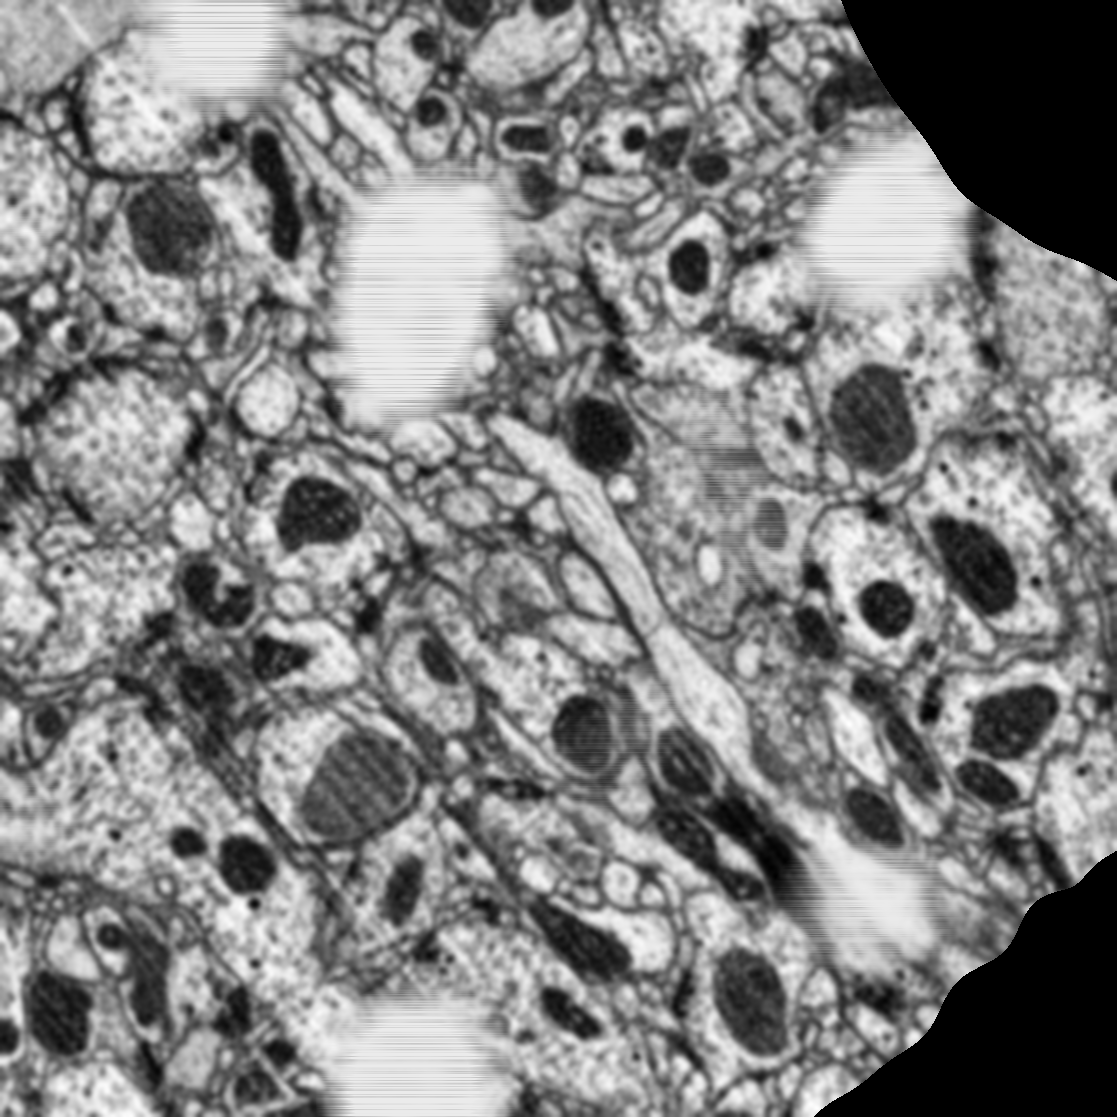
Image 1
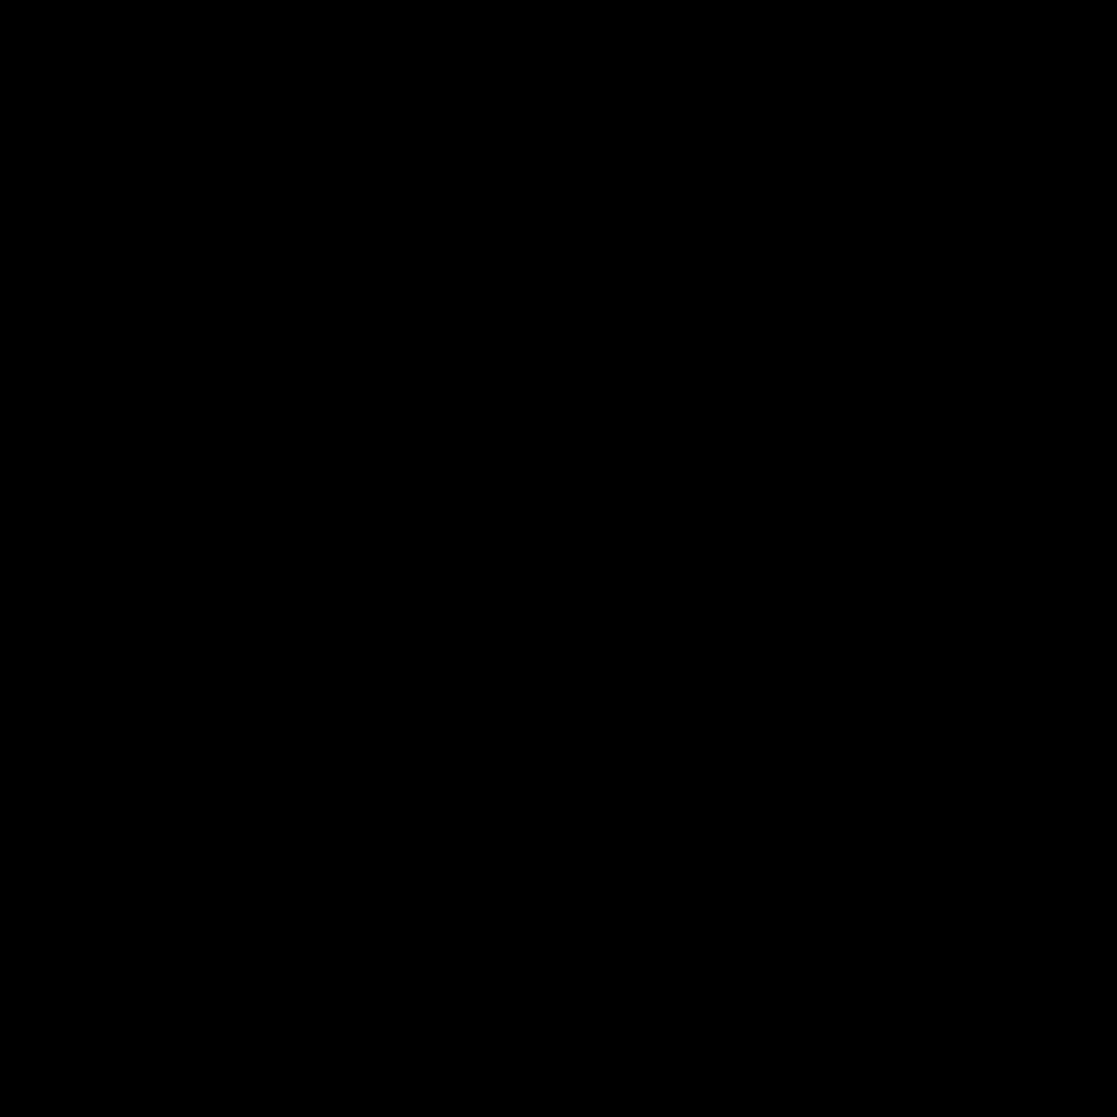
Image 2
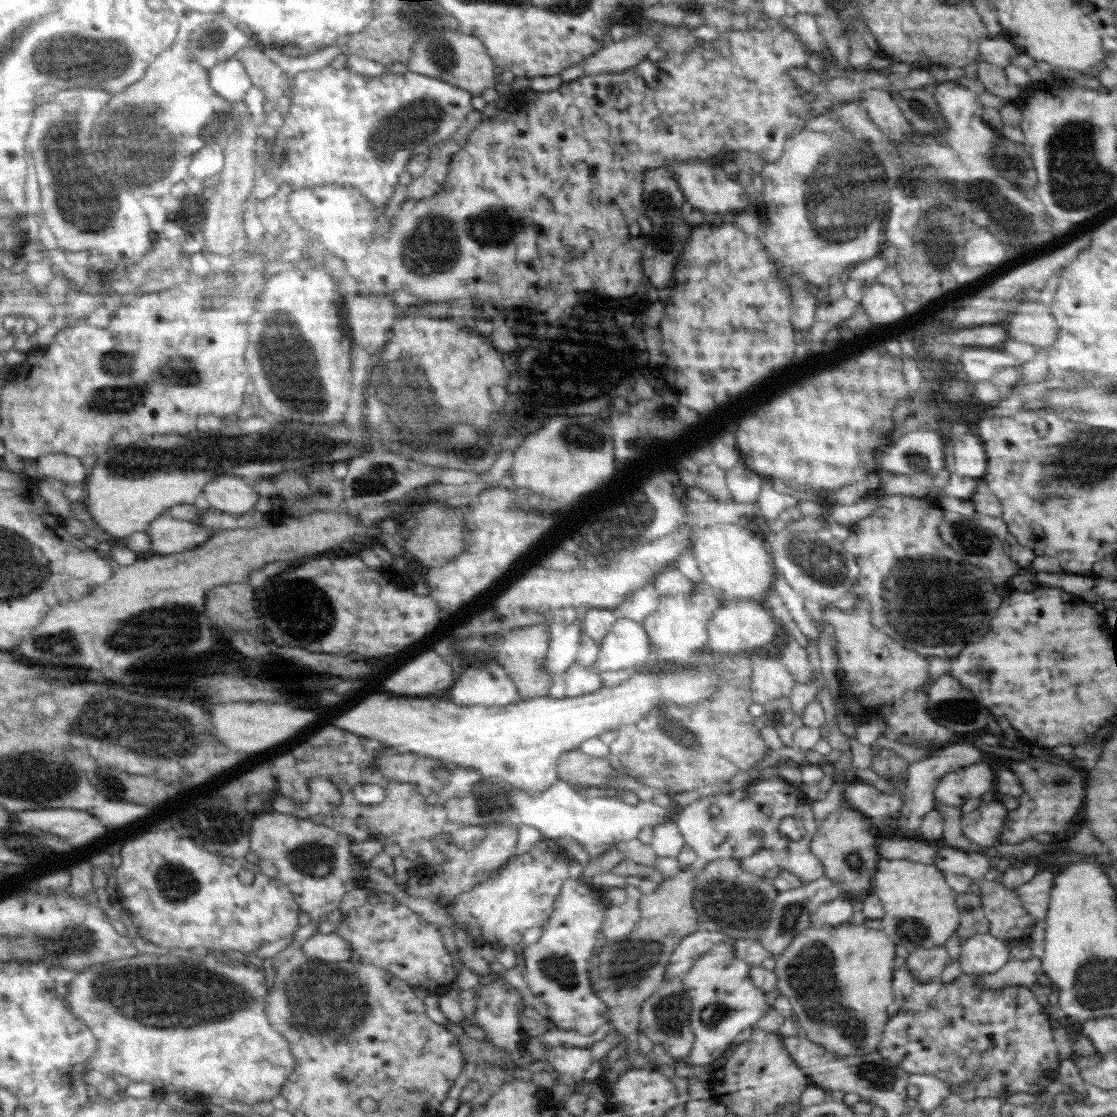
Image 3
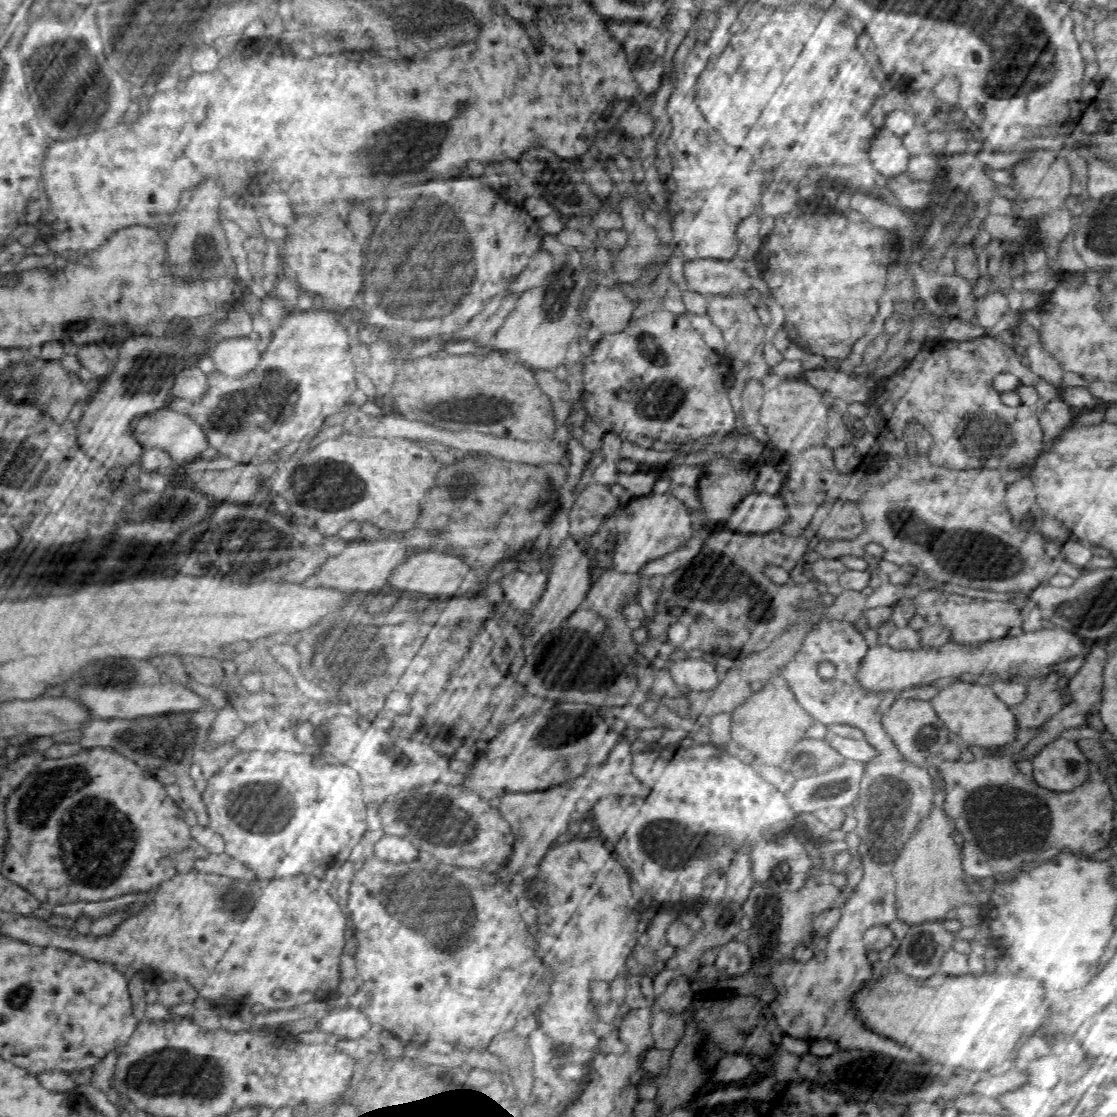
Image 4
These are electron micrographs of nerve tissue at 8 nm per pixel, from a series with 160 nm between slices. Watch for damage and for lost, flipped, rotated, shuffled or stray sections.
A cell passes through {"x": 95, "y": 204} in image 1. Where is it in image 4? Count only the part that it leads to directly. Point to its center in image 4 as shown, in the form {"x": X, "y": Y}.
{"x": 1053, "y": 417}

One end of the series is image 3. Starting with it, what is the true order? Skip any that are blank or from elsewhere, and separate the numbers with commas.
3, 1, 4

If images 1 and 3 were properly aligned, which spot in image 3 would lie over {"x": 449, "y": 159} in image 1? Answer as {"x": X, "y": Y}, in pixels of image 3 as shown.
{"x": 807, "y": 867}

